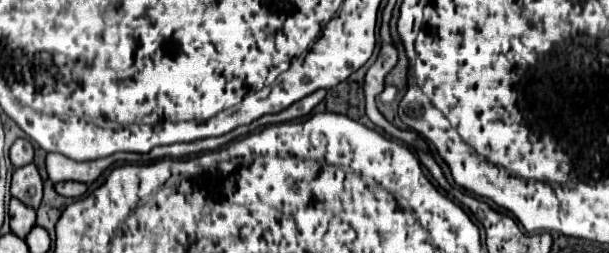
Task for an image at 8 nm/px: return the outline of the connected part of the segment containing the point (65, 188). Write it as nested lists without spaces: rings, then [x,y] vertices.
[[[62,181],[54,185],[56,193],[62,197],[70,197],[70,199],[78,199],[86,193],[86,185],[84,183],[76,183],[76,181]]]

